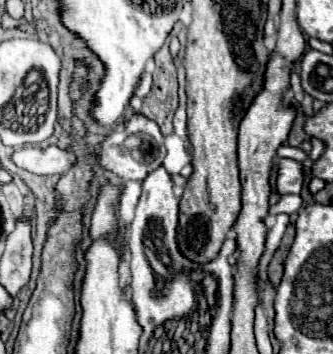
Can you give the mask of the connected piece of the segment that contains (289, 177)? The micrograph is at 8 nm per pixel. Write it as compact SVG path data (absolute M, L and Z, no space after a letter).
M279 160L277 162L279 172L277 172L277 182L275 190L279 196L285 194L299 194L303 188L303 168L295 160Z

